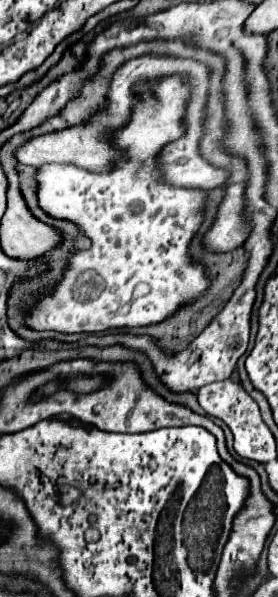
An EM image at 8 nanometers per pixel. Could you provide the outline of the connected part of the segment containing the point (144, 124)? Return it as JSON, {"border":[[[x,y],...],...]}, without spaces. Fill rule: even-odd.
{"border":[[[170,77],[140,87],[142,101],[136,105],[132,121],[116,137],[116,143],[128,150],[130,158],[118,162],[116,171],[112,171],[110,175],[92,175],[72,165],[44,165],[44,169],[38,169],[40,207],[54,217],[78,223],[82,233],[92,239],[92,247],[88,251],[76,253],[70,259],[64,281],[58,285],[52,297],[42,299],[36,305],[26,325],[38,331],[54,329],[64,333],[100,333],[118,327],[144,327],[170,317],[180,305],[198,299],[206,291],[208,279],[204,277],[204,269],[192,263],[192,259],[188,257],[188,243],[202,223],[204,193],[196,189],[174,189],[160,179],[160,173],[156,169],[158,151],[164,145],[179,139],[184,132],[182,126],[190,98],[188,95],[188,85],[180,77]]]}

